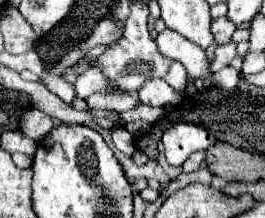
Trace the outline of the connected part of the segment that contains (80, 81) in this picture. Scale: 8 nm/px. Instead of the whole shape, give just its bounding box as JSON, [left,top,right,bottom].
[74,71,106,97]

